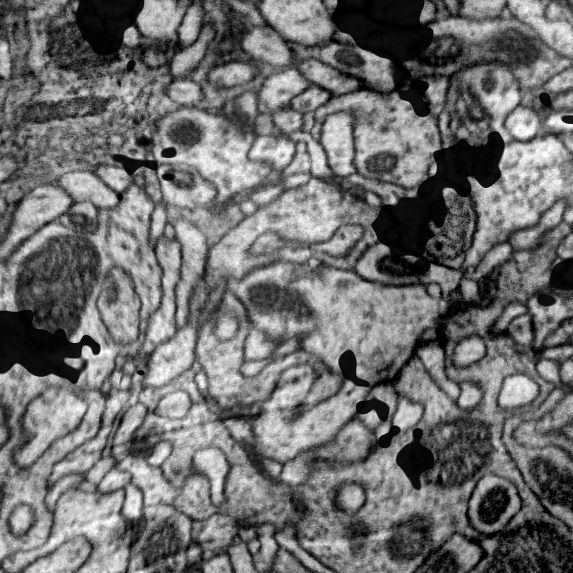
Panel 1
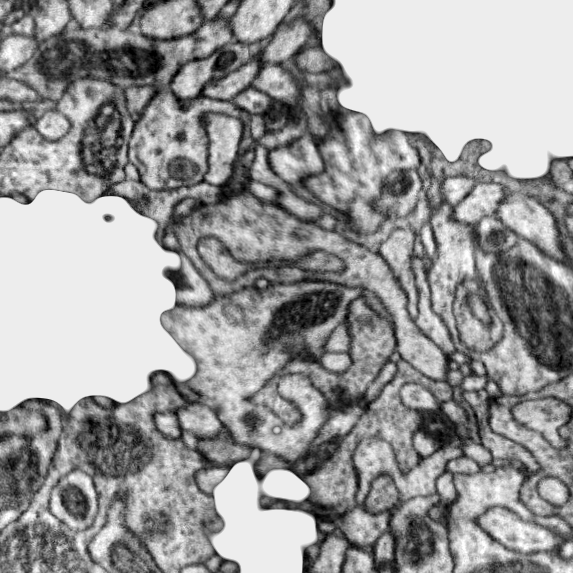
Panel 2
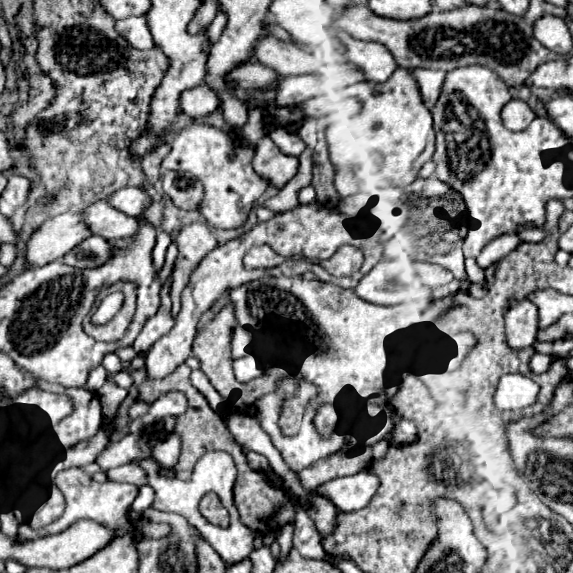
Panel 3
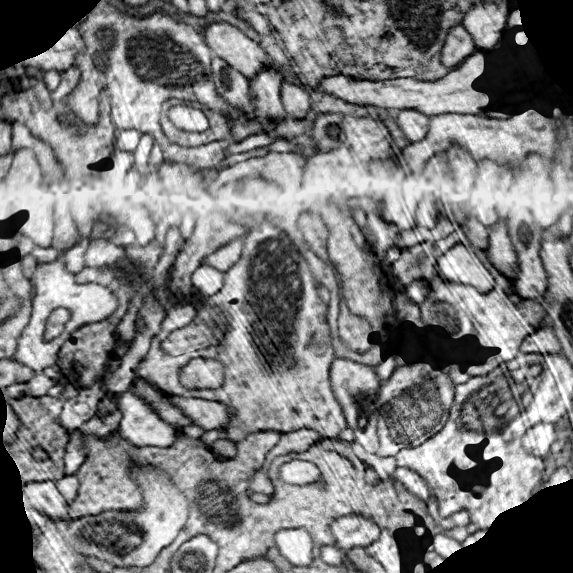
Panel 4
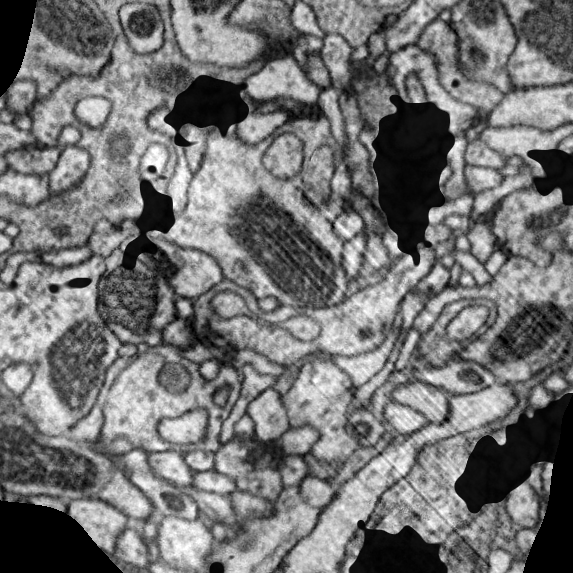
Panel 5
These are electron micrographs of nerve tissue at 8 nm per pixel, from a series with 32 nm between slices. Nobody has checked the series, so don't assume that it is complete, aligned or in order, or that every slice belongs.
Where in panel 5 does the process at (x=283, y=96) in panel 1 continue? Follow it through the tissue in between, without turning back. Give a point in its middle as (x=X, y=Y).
(x=219, y=483)

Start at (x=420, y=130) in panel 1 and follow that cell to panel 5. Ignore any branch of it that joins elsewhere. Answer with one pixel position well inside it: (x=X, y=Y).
(x=136, y=392)

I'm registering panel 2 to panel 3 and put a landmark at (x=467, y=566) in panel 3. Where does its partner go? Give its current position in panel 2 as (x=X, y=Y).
(x=107, y=553)

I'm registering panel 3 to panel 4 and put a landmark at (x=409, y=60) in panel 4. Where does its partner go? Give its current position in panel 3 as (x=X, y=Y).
(x=135, y=79)

